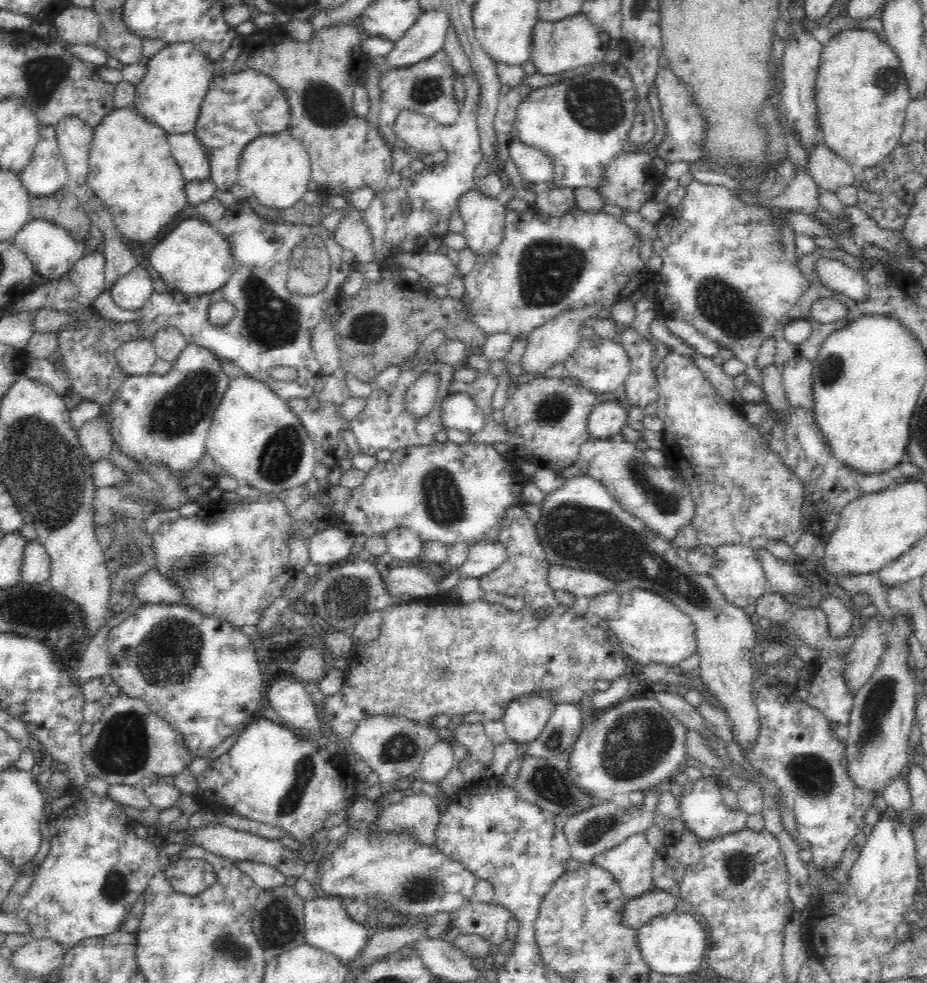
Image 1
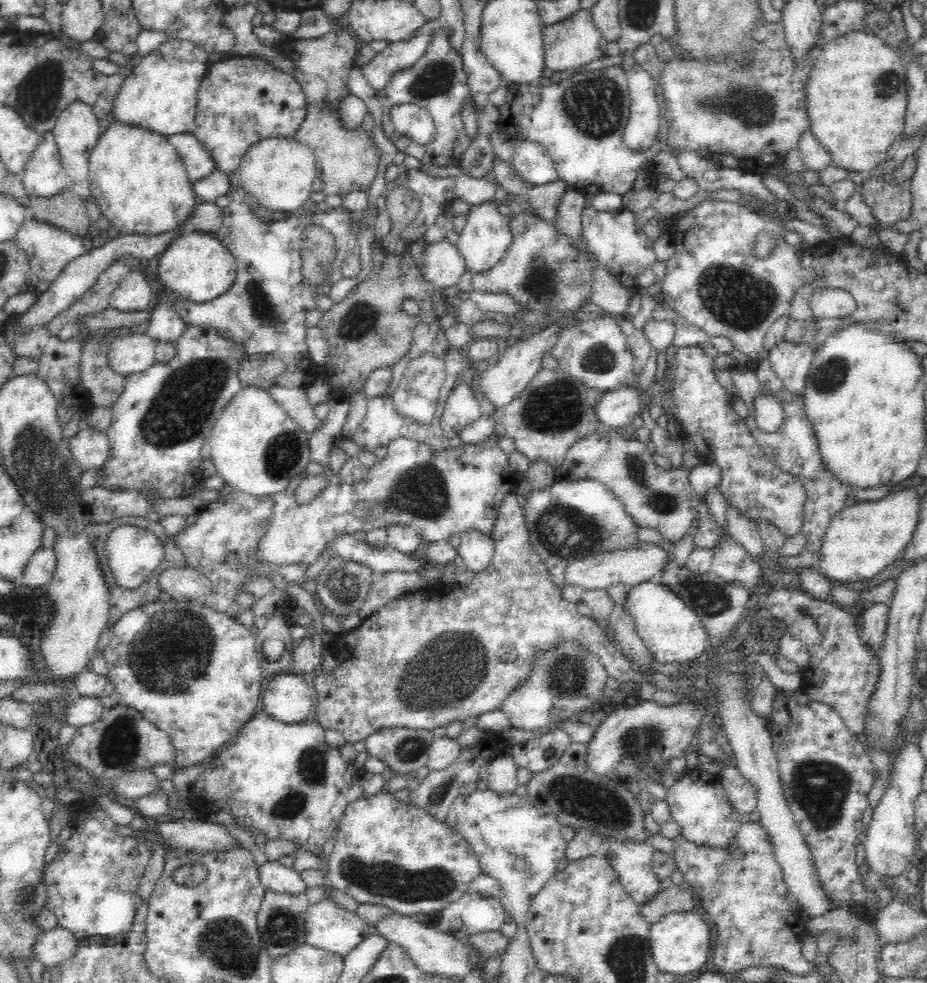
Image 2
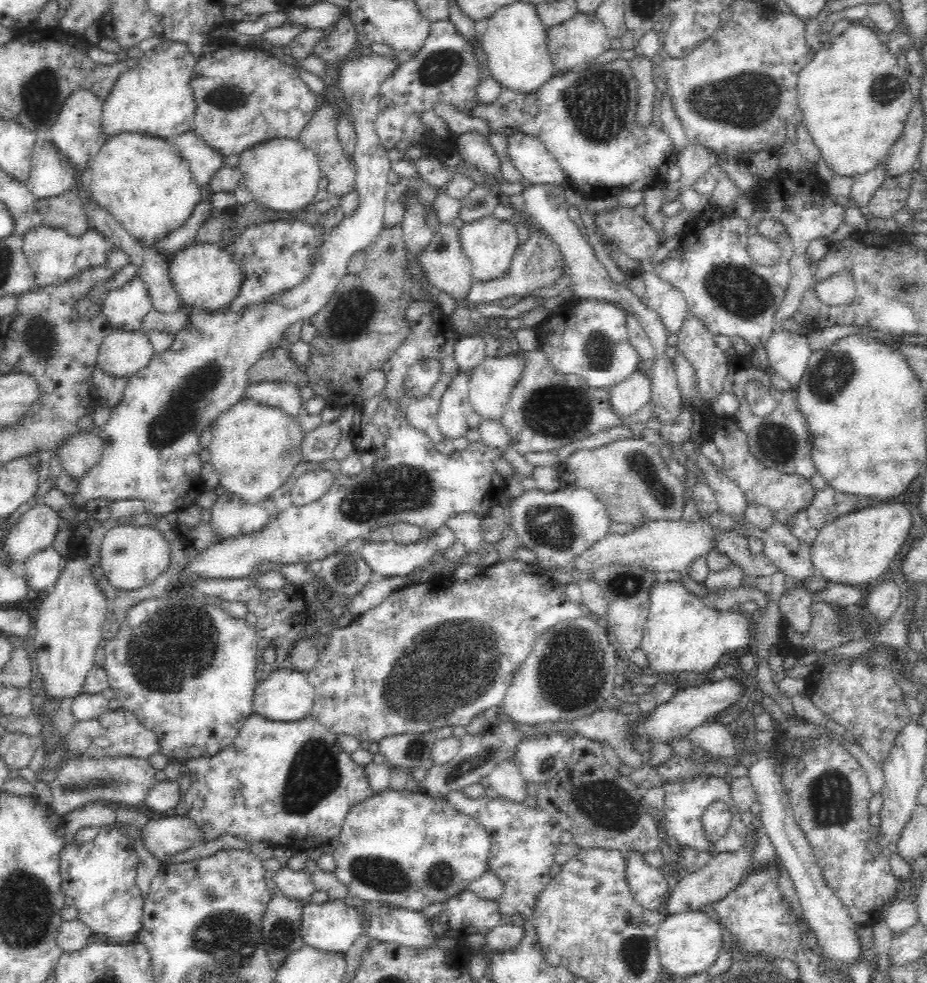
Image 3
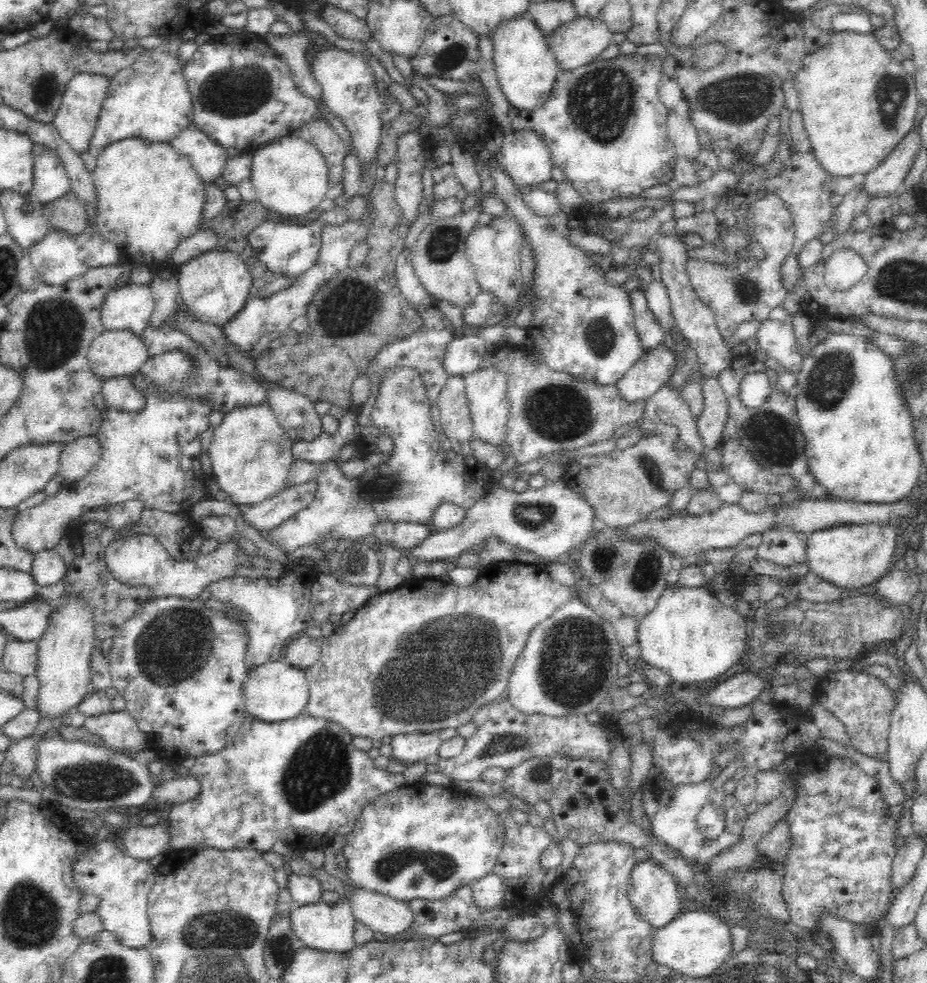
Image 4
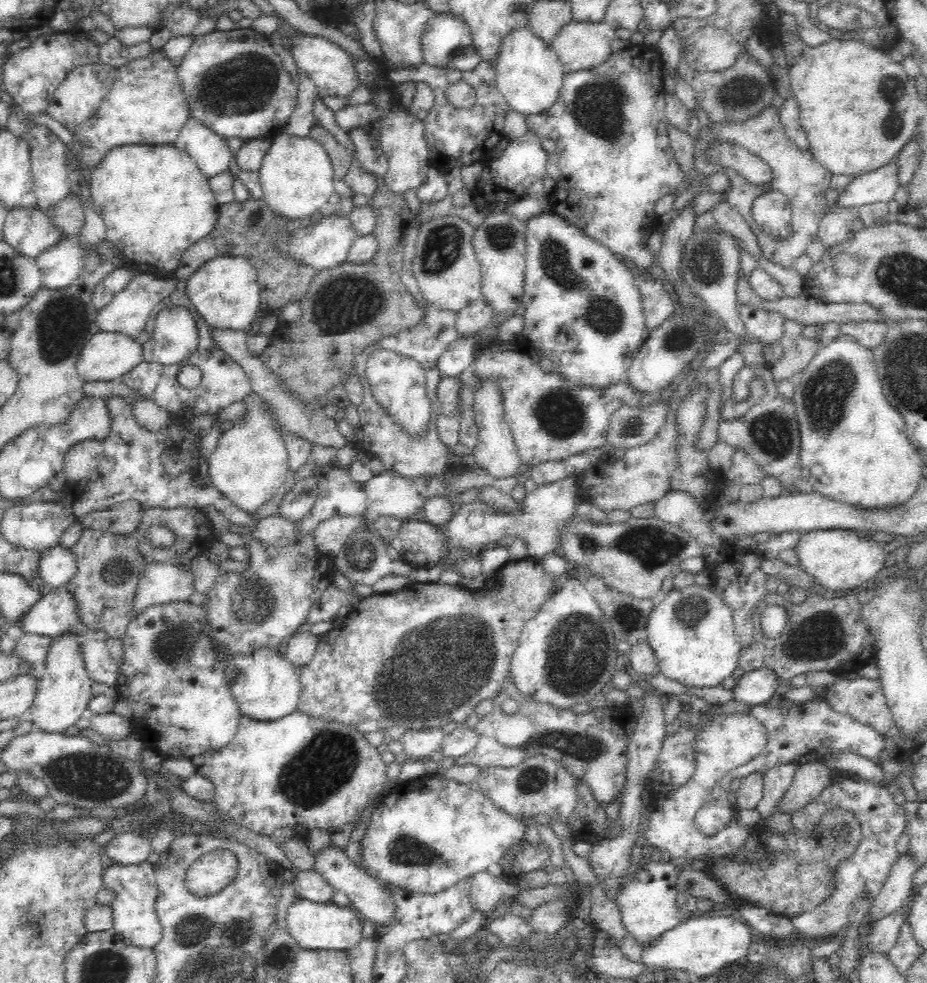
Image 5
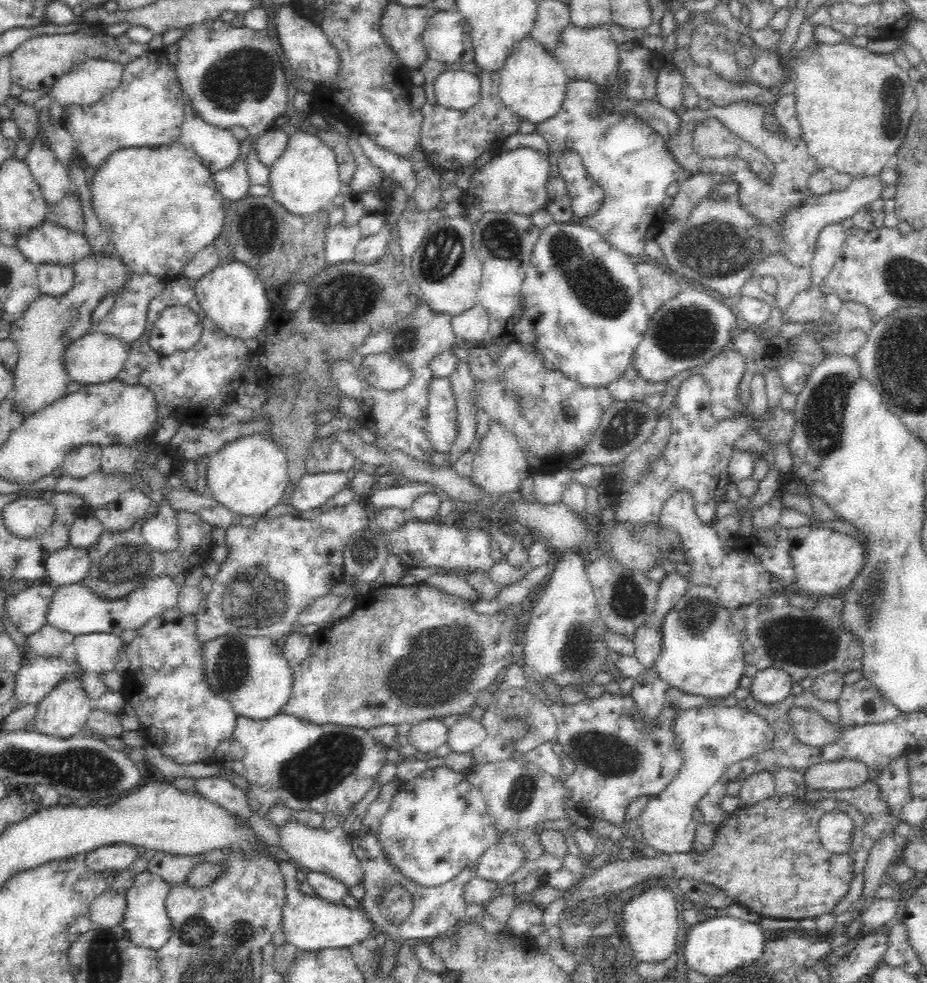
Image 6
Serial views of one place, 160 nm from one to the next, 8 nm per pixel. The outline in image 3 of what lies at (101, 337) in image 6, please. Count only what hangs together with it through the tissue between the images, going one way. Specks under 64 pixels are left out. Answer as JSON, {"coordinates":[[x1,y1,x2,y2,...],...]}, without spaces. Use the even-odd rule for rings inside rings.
{"coordinates":[[142,331,109,332,99,344,96,366,115,377,130,377,153,357,153,346]]}

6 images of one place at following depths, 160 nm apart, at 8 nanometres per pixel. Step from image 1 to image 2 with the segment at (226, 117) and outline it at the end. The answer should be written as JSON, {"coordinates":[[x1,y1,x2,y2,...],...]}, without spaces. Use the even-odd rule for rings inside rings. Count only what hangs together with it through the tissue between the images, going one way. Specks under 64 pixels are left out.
{"coordinates":[[227,55,216,62,209,62,197,91,197,113,195,116,194,136,210,151,216,168,231,173,238,168,244,153,255,142,265,138,294,137,308,114,308,101,301,83,292,73,279,70,264,57]]}

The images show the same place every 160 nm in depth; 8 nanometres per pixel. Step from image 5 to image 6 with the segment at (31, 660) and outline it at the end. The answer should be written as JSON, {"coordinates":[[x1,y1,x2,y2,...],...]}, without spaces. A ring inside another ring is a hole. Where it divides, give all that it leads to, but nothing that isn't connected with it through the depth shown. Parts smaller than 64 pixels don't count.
{"coordinates":[[46,623,36,634,30,634,27,642,32,654,57,657,65,646,73,644,74,634]]}

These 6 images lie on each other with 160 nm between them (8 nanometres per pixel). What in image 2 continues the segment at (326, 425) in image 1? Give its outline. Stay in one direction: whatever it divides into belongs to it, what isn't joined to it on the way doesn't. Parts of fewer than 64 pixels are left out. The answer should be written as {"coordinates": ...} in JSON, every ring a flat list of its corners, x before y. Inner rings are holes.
{"coordinates":[[275,383,265,391,268,396,285,410,288,416,309,435,312,435,323,422,314,415,313,406,307,399,307,394,303,388,288,388,284,385]]}

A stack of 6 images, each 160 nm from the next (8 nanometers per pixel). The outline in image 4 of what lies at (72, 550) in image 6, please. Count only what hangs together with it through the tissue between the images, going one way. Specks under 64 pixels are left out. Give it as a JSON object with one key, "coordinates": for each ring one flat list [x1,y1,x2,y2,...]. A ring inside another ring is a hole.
{"coordinates":[[55,549,42,550,40,553,33,554,33,568,30,573,38,587,58,584,66,574,66,564]]}

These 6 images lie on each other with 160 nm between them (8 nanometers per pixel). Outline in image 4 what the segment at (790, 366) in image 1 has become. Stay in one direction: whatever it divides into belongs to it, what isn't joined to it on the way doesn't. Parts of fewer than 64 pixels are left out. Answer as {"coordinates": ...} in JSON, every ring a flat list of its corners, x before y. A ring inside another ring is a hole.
{"coordinates":[[786,320,759,322,755,334,755,345,765,356,775,358,783,370,798,372,803,356,798,351,792,324]]}

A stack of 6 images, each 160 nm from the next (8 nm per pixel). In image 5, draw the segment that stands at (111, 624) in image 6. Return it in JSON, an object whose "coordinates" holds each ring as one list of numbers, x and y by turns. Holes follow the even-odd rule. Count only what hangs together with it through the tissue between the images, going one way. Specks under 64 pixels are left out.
{"coordinates":[[154,563,138,580,129,618,137,617,147,608,170,602,184,602,194,590,192,572,169,563],[60,586,42,596,42,600,30,608,26,618,18,626,22,632,32,631,55,637,78,634,83,638,86,634,100,632,100,629,94,629,82,621,78,610,78,599,66,586]]}

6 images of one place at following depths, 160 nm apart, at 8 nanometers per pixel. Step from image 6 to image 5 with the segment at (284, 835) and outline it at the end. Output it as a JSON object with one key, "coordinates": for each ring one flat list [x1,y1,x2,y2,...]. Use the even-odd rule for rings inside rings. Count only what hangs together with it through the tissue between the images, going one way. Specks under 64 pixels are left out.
{"coordinates":[[297,833,294,838,302,840,305,845,305,853,310,853,313,858,313,869,321,874,335,890,342,890,351,901,351,905,361,917,364,917,367,922,371,921,371,928,377,925,382,925,386,920,390,920,394,914,394,900,390,897,389,890,378,882,374,875,366,872,364,867,358,865,355,861,349,859,344,849,329,844,321,848,319,851,309,852,306,846,306,835]]}

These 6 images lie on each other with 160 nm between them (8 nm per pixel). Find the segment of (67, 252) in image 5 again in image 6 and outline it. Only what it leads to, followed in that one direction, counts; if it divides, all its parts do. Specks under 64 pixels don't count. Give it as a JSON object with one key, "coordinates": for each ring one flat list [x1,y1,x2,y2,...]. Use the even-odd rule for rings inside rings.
{"coordinates":[[37,265,37,281,41,294,62,296,72,288,74,280,75,272,72,266]]}

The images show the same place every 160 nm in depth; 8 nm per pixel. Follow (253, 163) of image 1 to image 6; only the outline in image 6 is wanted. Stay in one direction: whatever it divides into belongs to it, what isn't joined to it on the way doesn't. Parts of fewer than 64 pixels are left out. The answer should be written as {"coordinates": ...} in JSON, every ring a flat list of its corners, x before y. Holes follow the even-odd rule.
{"coordinates":[[309,130,292,134,286,152,269,168,268,184,271,197,291,214,298,216,313,216,323,210,332,203,337,194,340,194,343,185,334,149,326,145,317,132]]}

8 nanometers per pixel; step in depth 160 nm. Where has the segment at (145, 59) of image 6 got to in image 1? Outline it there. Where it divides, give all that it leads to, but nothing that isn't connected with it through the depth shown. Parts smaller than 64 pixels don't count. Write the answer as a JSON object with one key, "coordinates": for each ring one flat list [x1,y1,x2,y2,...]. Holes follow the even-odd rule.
{"coordinates":[[175,42,162,47,146,62,142,80,136,84,131,107,148,122,169,134,186,134,195,130,202,99,214,78,213,60,199,51,193,42]]}

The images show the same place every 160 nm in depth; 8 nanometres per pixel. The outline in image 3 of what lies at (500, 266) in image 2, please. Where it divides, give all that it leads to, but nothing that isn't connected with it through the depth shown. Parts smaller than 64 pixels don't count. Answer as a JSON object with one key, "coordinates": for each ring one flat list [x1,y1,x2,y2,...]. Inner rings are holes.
{"coordinates":[[531,228,528,240,519,245,518,250,514,252,514,258,512,258,510,266,509,274,500,279,488,282,474,280,468,298,472,309,474,309,475,304,490,304,490,302,496,302,496,300,502,300,502,298,508,298,508,296,526,297,533,295,534,290,542,290,544,287,554,284,563,275,564,271,567,271,558,246,552,245,551,241,546,238,546,234,537,228]]}

